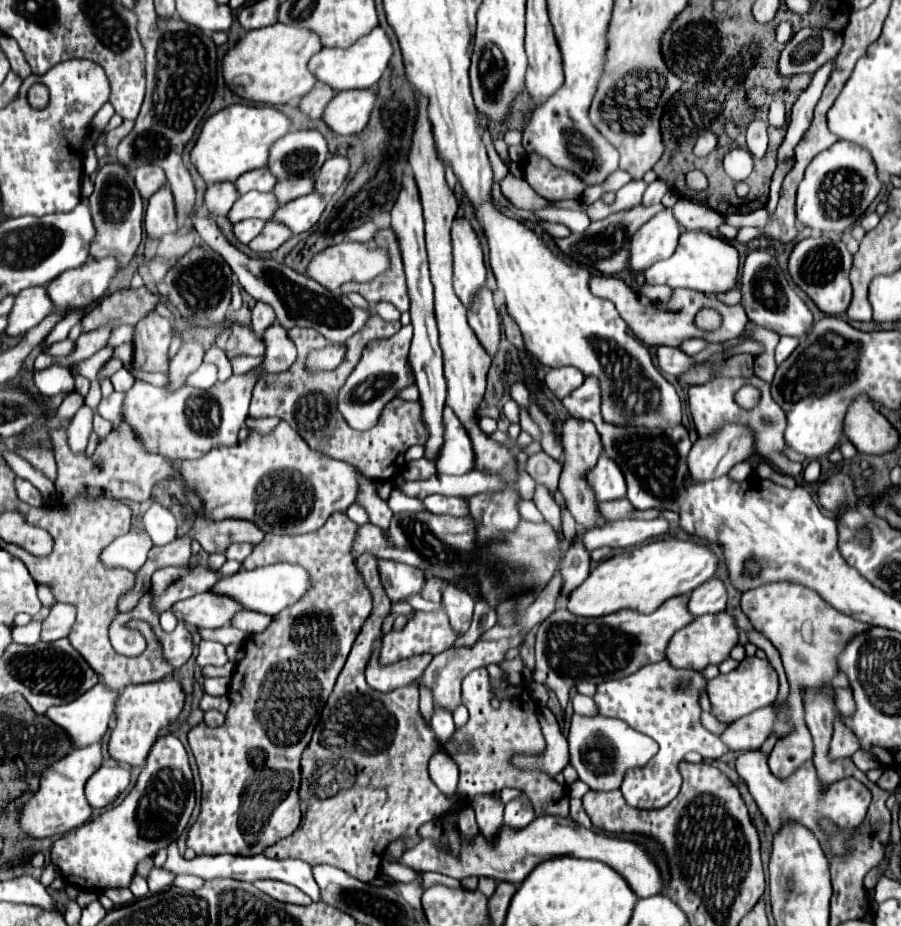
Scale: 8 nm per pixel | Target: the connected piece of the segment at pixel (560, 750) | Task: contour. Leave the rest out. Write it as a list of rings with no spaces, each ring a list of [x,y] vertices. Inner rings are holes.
[[[548,708],[538,710],[538,720],[540,720],[546,744],[548,744],[546,752],[536,758],[514,756],[514,764],[516,766],[532,766],[532,768],[542,766],[542,770],[546,770],[550,776],[556,776],[564,766],[568,766],[568,744],[558,726],[556,716]]]

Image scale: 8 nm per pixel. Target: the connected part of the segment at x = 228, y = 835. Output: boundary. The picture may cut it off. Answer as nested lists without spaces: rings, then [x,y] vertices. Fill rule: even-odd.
[[[334,512],[326,524],[302,536],[278,536],[266,534],[262,544],[242,562],[246,570],[260,566],[270,566],[278,562],[292,562],[310,574],[310,590],[292,606],[278,612],[264,632],[252,634],[244,642],[244,656],[238,660],[232,680],[230,680],[230,708],[222,726],[208,726],[204,722],[196,724],[188,732],[188,744],[198,764],[202,780],[202,800],[200,814],[190,826],[186,836],[186,846],[196,854],[236,854],[254,856],[264,852],[264,848],[290,836],[300,824],[300,756],[308,746],[312,732],[318,724],[322,706],[326,704],[334,680],[346,662],[346,656],[372,610],[372,596],[364,586],[362,576],[358,576],[354,558],[350,554],[356,524],[344,516],[344,512]]]

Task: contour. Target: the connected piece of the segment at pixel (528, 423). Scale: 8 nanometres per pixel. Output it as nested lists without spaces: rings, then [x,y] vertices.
[[[520,410],[520,426],[538,442],[540,440],[540,436],[542,436],[542,432],[540,432],[540,428],[538,428],[538,424],[530,418],[530,416],[526,416],[526,412],[524,410]]]

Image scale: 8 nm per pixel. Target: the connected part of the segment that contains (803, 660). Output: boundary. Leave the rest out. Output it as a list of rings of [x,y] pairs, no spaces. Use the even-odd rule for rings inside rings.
[[[774,582],[760,586],[756,590],[748,590],[740,598],[740,606],[744,614],[750,618],[752,626],[758,632],[762,632],[762,636],[768,638],[774,644],[774,648],[780,652],[788,676],[790,698],[788,698],[786,720],[790,722],[792,730],[786,738],[776,742],[768,758],[770,770],[776,776],[784,778],[792,774],[802,762],[812,761],[814,756],[812,736],[804,722],[804,692],[820,690],[820,694],[832,694],[832,700],[836,702],[836,690],[832,688],[830,682],[840,672],[838,656],[854,636],[870,630],[872,626],[838,612],[836,608],[826,604],[814,590],[790,582]],[[804,728],[808,731],[806,739],[804,739]]]

